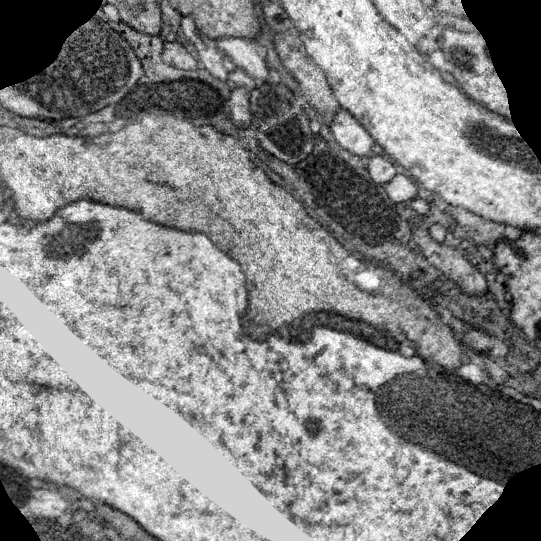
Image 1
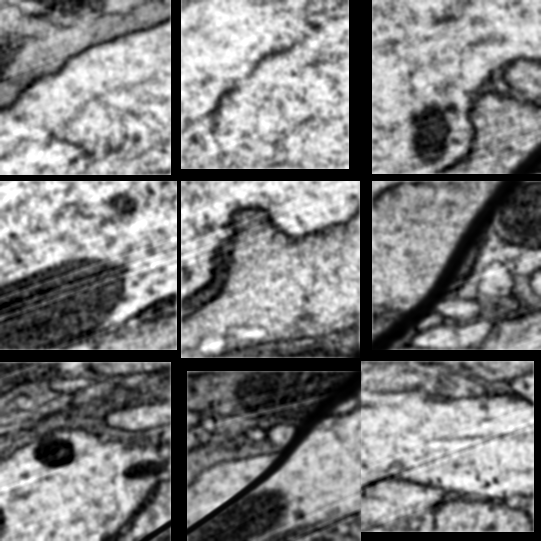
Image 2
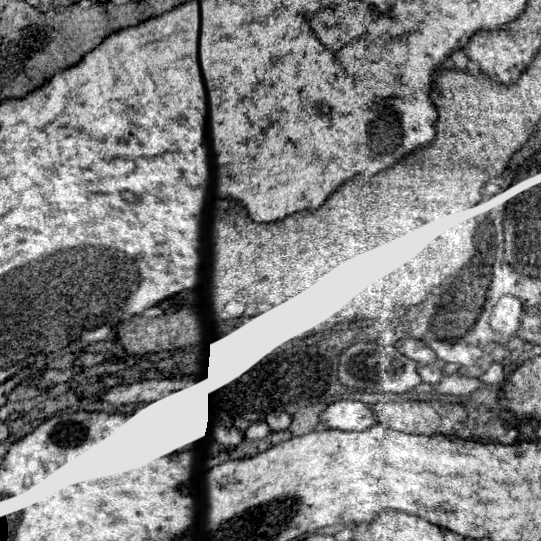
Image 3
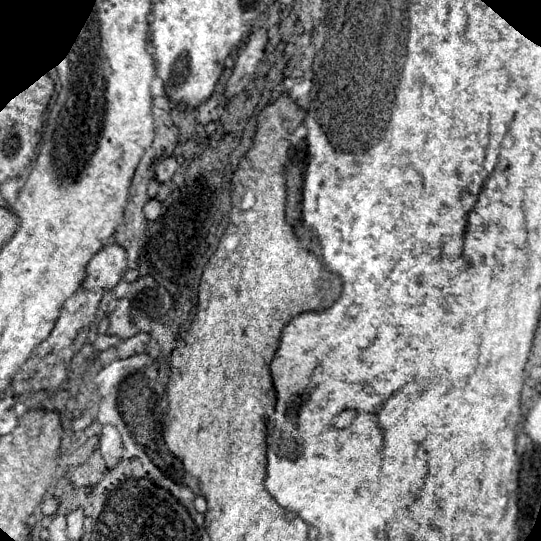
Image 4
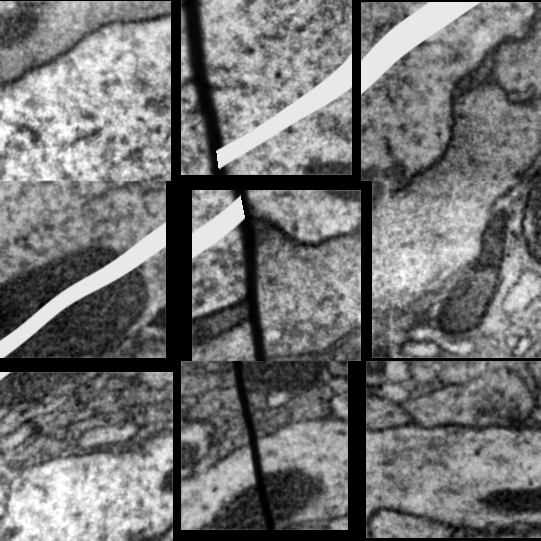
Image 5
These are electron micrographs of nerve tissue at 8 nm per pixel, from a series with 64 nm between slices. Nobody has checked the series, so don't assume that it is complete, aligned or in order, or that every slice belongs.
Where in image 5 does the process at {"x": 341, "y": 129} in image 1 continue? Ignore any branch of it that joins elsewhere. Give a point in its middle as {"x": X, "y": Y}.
{"x": 372, "y": 413}

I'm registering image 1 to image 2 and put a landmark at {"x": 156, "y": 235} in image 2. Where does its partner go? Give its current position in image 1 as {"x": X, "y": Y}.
{"x": 318, "y": 383}

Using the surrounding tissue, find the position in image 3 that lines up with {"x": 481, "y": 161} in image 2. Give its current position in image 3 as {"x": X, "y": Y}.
{"x": 442, "y": 146}

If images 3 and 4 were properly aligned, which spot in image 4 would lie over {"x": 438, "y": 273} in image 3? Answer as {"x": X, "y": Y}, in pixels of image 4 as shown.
{"x": 176, "y": 410}

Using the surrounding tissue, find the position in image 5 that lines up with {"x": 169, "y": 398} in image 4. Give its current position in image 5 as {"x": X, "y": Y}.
{"x": 440, "y": 282}

